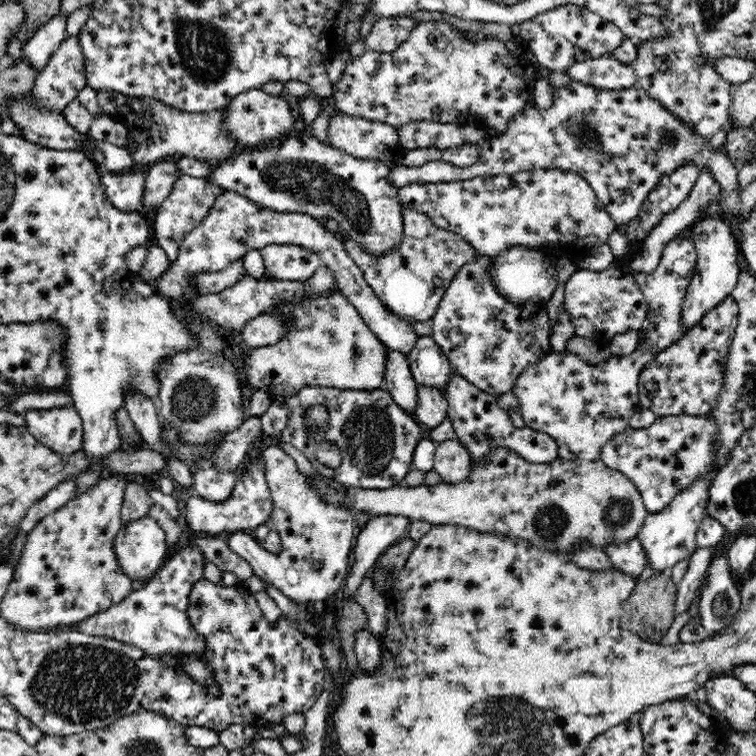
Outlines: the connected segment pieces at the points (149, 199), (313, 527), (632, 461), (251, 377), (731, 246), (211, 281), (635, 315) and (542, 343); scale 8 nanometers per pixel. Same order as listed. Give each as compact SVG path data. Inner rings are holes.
M164 160L160 164L152 164L146 168L146 184L144 184L144 194L142 194L142 210L152 210L158 212L162 202L172 194L174 184L178 182L180 172L176 162Z
M268 446L264 450L266 462L266 480L272 494L272 504L276 504L276 530L282 536L284 552L274 556L258 544L248 534L226 534L222 540L226 546L236 552L240 558L248 560L254 568L256 576L262 576L270 584L278 586L286 596L296 602L302 600L326 600L330 596L340 596L342 584L346 584L346 576L352 566L354 546L358 538L358 528L354 522L354 512L346 506L332 504L316 492L310 478L298 470L298 464L286 450L278 446Z
M670 416L670 418L656 418L654 424L650 424L644 430L632 430L630 426L626 428L626 432L620 432L618 436L610 438L604 446L602 446L602 462L612 468L618 470L620 474L624 474L626 478L630 478L636 486L636 490L642 494L646 510L650 514L658 514L662 510L666 510L674 498L684 492L694 480L698 480L700 476L706 476L714 470L714 448L716 448L716 422L712 422L708 416Z
M340 292L318 296L314 300L304 300L304 304L278 304L274 310L268 312L270 316L284 316L288 322L288 334L284 340L272 346L262 346L250 350L252 354L244 358L242 376L248 386L256 392L264 390L268 394L284 396L298 396L306 386L322 386L324 390L384 390L386 388L386 364L388 364L388 346L368 328L356 306L348 302L348 298Z
M704 220L694 228L694 246L698 252L698 262L694 268L694 278L690 282L688 294L682 304L682 330L684 334L694 328L706 312L716 308L720 302L724 302L728 296L732 296L732 290L738 284L738 276L742 274L740 270L740 250L738 250L738 240L732 236L730 226L720 220Z
M236 260L226 270L216 272L216 274L198 274L194 280L194 292L192 294L220 294L222 290L232 288L242 276L246 276L248 270L244 268L244 260Z
M610 266L604 272L578 268L568 280L564 290L564 310L570 314L576 336L586 336L598 344L608 344L616 334L630 328L642 330L648 318L648 302L626 266Z
M480 256L464 264L438 306L432 322L432 338L438 342L454 372L490 396L512 392L528 366L542 362L552 352L548 314L542 304L514 304L498 294L490 280L494 260Z

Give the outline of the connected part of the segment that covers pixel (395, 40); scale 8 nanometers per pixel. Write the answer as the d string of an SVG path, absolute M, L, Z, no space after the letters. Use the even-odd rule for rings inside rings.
M402 16L402 18L388 18L380 20L372 26L370 36L366 38L366 46L372 52L394 52L402 46L404 40L408 40L410 32L418 26L420 22L412 16Z

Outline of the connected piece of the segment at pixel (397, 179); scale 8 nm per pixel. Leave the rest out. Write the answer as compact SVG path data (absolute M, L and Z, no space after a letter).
M570 82L558 88L554 94L554 104L546 112L526 108L516 116L506 134L496 138L490 136L484 146L480 146L480 158L474 166L456 168L446 162L428 162L420 168L410 168L404 164L394 164L390 168L390 184L398 190L406 184L448 184L474 180L478 176L512 176L526 170L558 168L580 174L594 190L596 198L606 206L606 212L614 218L618 226L632 222L652 188L660 182L662 174L672 174L684 164L694 164L698 168L708 166L716 182L722 188L718 202L718 212L726 218L742 216L742 192L740 190L740 168L730 162L728 156L714 152L714 144L700 134L690 124L684 124L672 112L668 112L658 100L650 98L640 86L624 90L602 90L582 82Z

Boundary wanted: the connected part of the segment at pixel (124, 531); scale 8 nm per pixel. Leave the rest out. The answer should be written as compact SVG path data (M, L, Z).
M150 514L144 516L144 518L138 518L138 520L132 520L132 522L120 526L118 538L114 538L114 552L116 552L118 564L124 570L124 574L130 580L140 580L140 582L146 582L146 578L154 576L164 566L164 562L170 556L164 528Z

